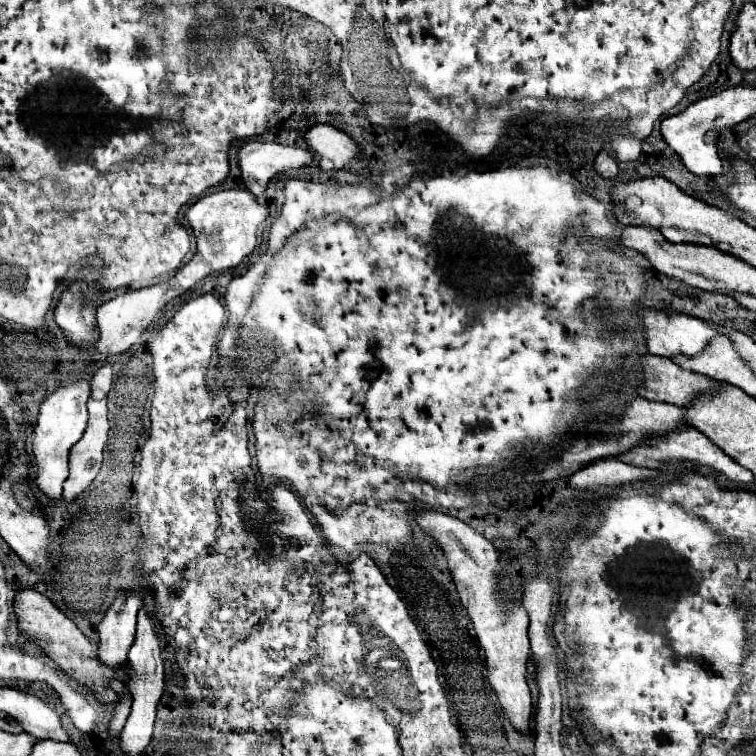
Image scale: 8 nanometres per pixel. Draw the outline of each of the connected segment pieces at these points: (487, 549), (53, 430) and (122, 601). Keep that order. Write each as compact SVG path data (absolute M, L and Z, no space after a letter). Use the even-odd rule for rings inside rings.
M421 509L415 517L419 529L435 539L447 559L451 579L455 583L455 589L461 597L463 607L469 611L469 617L475 625L477 639L485 651L487 659L487 679L497 693L497 699L511 721L511 725L523 733L525 737L531 737L529 721L531 721L531 695L525 679L525 661L529 655L529 619L527 611L521 605L521 601L509 601L503 599L495 591L495 579L499 571L499 557L495 547L479 533L475 533L467 523L459 521L457 517L451 517L443 511L435 509Z
M81 377L79 381L61 385L53 395L49 395L41 403L41 413L39 413L39 421L35 427L35 439L33 439L33 455L35 455L35 465L37 465L35 485L51 503L57 503L63 495L63 483L69 475L69 467L67 467L69 449L81 439L87 427L89 395L91 395L89 381Z
M123 593L115 599L105 619L99 623L99 651L101 663L119 669L127 663L127 651L135 639L135 619L141 601L135 593Z

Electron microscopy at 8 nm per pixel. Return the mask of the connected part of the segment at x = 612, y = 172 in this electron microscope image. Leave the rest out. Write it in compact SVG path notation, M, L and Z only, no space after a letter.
M601 151L601 153L597 155L595 171L597 171L599 175L603 175L603 177L615 177L615 175L617 175L617 161L615 161L609 153Z

